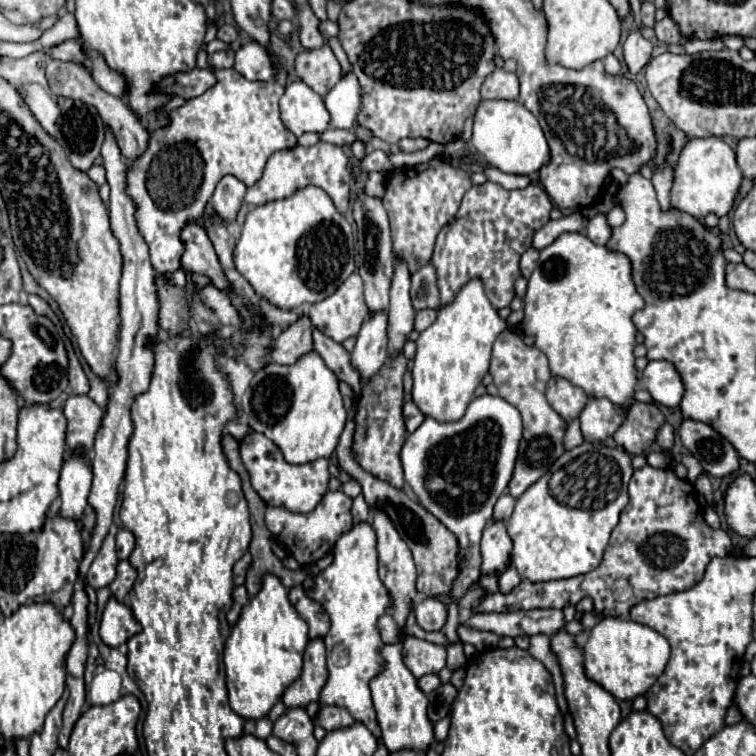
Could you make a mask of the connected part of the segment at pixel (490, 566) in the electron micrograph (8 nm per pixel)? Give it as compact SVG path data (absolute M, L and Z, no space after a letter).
M495 520L483 530L481 556L483 556L481 572L487 572L487 574L495 574L509 564L511 538L507 536L503 520Z

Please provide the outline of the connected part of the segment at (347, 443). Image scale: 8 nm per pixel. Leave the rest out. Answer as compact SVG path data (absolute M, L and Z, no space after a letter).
M355 410L349 412L345 430L343 430L337 450L335 450L337 458L339 458L339 468L345 470L351 478L355 478L361 484L363 496L365 496L369 508L383 510L389 516L389 520L393 522L401 540L409 546L415 566L417 566L417 592L423 596L449 594L451 584L453 584L455 576L459 574L459 560L457 560L459 548L457 548L455 536L435 516L431 516L431 512L427 512L423 506L419 506L415 500L411 500L403 490L397 490L389 482L383 482L383 480L375 478L373 474L369 474L367 470L363 470L351 452L353 436L355 436Z

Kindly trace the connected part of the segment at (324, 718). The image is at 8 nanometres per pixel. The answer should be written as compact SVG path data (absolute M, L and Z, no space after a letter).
M321 706L319 712L315 714L313 722L317 726L323 726L325 730L331 732L331 728L343 728L343 724L353 724L353 716L349 714L347 708L339 708L339 706Z

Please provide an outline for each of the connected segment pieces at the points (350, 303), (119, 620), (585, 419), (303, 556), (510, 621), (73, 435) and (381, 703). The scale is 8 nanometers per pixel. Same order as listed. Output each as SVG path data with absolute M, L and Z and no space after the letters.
M353 272L331 296L311 304L307 314L319 332L339 344L351 336L357 336L363 320L369 316L361 276Z
M113 596L107 602L103 616L101 616L101 640L109 646L109 648L119 648L121 644L125 644L131 636L139 634L141 628L139 624L135 624L135 618L131 614L131 610L125 604L119 604Z
M589 398L587 406L579 416L581 432L585 440L601 442L615 434L615 430L623 424L625 416L627 406L615 406L607 398Z
M341 490L337 492L327 492L319 506L313 512L307 514L297 514L287 508L275 508L269 506L265 512L265 524L269 532L275 536L275 540L301 564L301 566L313 566L317 560L327 556L335 540L339 538L339 532L347 532L351 528L353 518L351 518L351 498L345 496Z
M537 608L537 610L517 610L505 614L471 614L467 620L471 628L483 628L495 632L497 636L533 636L543 632L559 632L565 626L563 610Z
M69 396L69 400L63 406L65 418L67 418L67 446L83 448L85 452L91 452L93 440L101 428L103 410L89 398L89 396Z
M403 640L385 644L381 648L383 670L369 682L373 706L377 710L377 722L383 730L383 742L389 748L389 752L395 752L395 748L427 750L433 744L433 724L427 718L427 696L419 688L417 678L407 670L401 650Z

